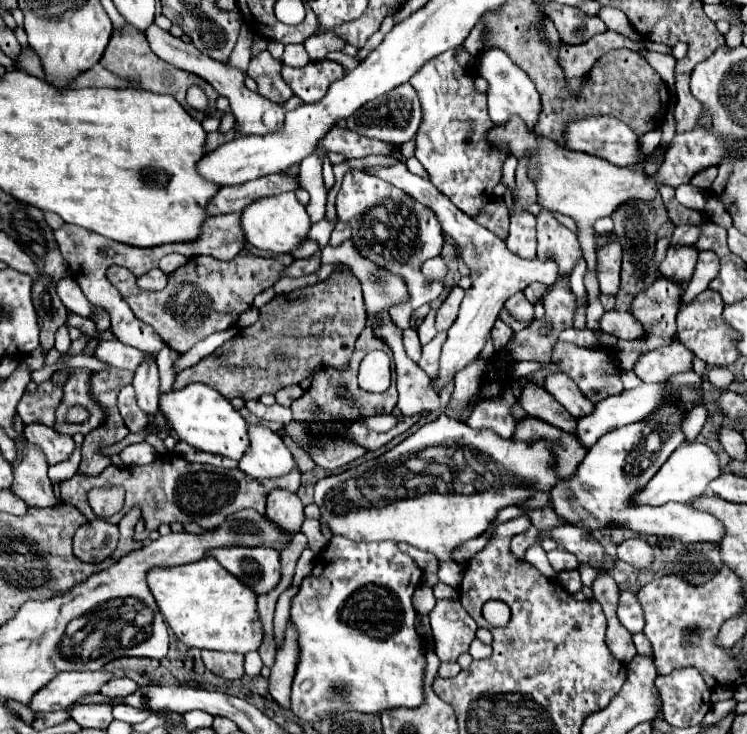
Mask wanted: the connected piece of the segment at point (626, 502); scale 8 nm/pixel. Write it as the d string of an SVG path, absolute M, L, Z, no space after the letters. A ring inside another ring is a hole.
M660 409L660 413L656 413L656 417L650 417L648 421L638 421L602 435L596 445L588 449L576 473L570 479L560 479L550 489L550 505L554 513L562 521L574 527L588 529L592 533L618 523L620 527L628 527L640 535L668 537L680 543L720 543L724 527L706 511L696 511L690 505L650 507L634 503L634 497L644 489L644 485L652 479L660 465L664 465L668 455L682 443L682 433L678 429L680 419L682 413L676 413L676 409ZM650 433L658 435L660 449L648 455L646 441Z

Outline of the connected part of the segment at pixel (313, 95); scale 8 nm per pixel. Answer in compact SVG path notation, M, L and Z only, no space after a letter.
M318 61L318 63L308 63L306 67L294 69L294 67L282 67L282 77L306 103L320 101L328 87L344 77L344 69L336 61Z

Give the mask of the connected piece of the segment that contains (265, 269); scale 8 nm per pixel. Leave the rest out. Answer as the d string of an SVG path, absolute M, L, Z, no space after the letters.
M240 251L230 261L198 255L194 263L188 261L176 273L168 275L168 285L162 291L140 289L136 277L120 265L112 265L106 275L122 297L126 297L126 303L140 321L154 327L168 347L186 353L208 335L234 327L240 313L252 307L254 297L280 279L282 269L282 263L274 259L262 259L248 251Z

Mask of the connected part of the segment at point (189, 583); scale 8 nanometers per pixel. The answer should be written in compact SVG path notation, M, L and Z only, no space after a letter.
M214 557L178 567L152 567L146 579L160 613L184 645L236 653L248 653L260 647L262 625L256 613L256 595Z

